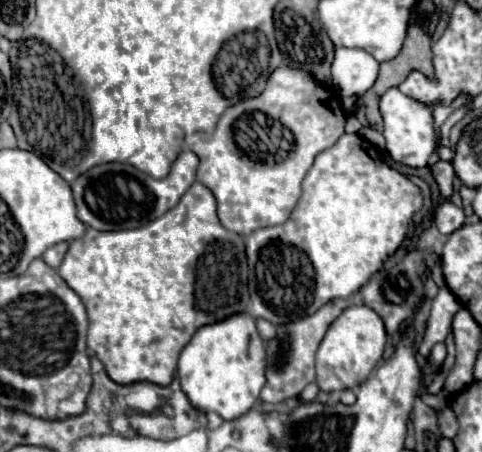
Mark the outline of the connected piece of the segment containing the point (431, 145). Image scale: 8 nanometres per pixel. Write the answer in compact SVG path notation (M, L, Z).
M391 88L381 96L379 110L383 116L383 124L385 124L383 136L387 142L387 152L391 154L391 158L395 162L401 162L401 164L411 166L411 168L427 166L427 160L435 150L433 108L435 106L427 106L427 104L421 104L417 100L411 100L399 88Z

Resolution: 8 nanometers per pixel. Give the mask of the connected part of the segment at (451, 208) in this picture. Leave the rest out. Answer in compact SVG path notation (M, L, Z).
M451 202L441 204L437 208L437 212L435 212L435 224L437 224L441 234L445 234L445 236L453 234L455 230L459 230L465 224L463 208L459 208L459 206L451 204Z

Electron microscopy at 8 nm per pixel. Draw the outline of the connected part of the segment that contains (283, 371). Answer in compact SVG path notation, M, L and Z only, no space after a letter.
M337 298L327 302L311 316L299 318L297 322L289 322L285 326L277 326L277 336L267 340L267 364L265 364L265 386L261 390L261 402L285 402L293 396L299 396L301 390L315 380L315 352L319 342L323 340L329 324L345 310L345 300Z

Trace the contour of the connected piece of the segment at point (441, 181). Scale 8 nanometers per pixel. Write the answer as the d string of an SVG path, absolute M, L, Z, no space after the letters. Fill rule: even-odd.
M437 162L433 168L431 168L437 184L439 184L439 190L441 190L441 198L449 198L453 194L453 178L455 178L455 170L453 170L453 164L451 162Z

